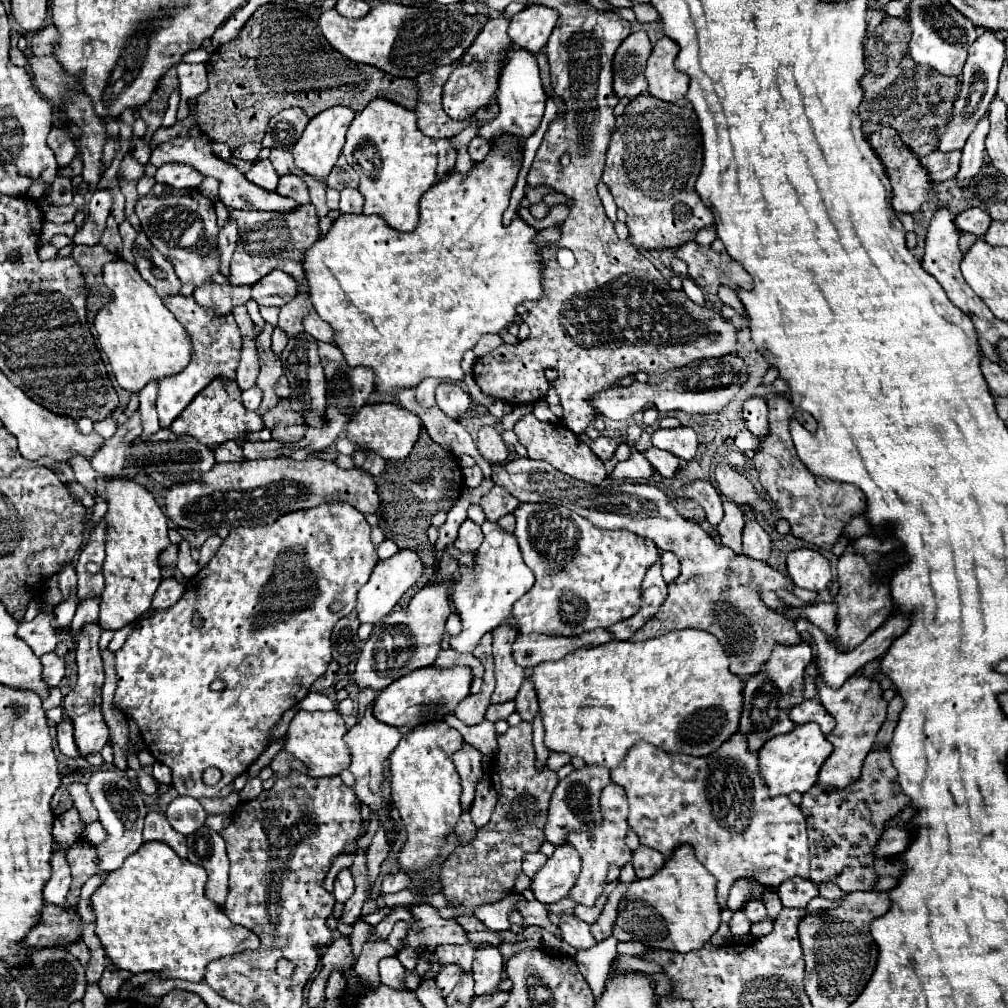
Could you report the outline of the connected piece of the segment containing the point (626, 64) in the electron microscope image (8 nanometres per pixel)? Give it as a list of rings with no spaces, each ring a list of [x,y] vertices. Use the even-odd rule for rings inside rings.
[[[644,30],[632,32],[616,50],[612,72],[614,72],[614,96],[634,100],[646,92],[646,60],[650,58],[652,44]]]

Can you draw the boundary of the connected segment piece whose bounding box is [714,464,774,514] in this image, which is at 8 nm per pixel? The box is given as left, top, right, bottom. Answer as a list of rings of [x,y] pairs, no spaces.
[[[718,464],[714,470],[714,478],[716,478],[716,488],[720,490],[720,494],[726,500],[732,500],[736,504],[750,504],[760,514],[772,514],[774,512],[772,504],[766,500],[760,500],[754,486],[742,474],[738,474],[732,466]]]

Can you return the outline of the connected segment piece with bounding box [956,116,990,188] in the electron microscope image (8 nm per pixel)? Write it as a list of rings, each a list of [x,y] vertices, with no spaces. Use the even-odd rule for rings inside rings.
[[[984,116],[976,130],[970,134],[970,140],[966,142],[964,150],[962,150],[962,158],[960,158],[960,172],[956,174],[956,182],[960,184],[960,188],[968,188],[972,184],[972,178],[978,176],[982,160],[984,160],[984,140],[986,140],[986,132],[990,128],[988,118]]]

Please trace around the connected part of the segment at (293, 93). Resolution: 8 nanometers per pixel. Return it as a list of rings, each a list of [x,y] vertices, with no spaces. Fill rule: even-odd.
[[[266,4],[264,8],[260,6],[244,24],[240,34],[210,56],[208,70],[210,86],[204,94],[198,96],[198,104],[192,108],[192,114],[196,114],[202,132],[212,142],[224,142],[230,148],[238,148],[246,142],[262,142],[270,118],[284,108],[296,106],[302,108],[308,118],[314,118],[330,106],[346,106],[354,112],[362,112],[374,98],[386,98],[408,110],[414,110],[414,106],[418,104],[418,90],[414,80],[394,78],[374,66],[358,64],[344,58],[326,42],[308,8],[302,8],[298,4]]]

